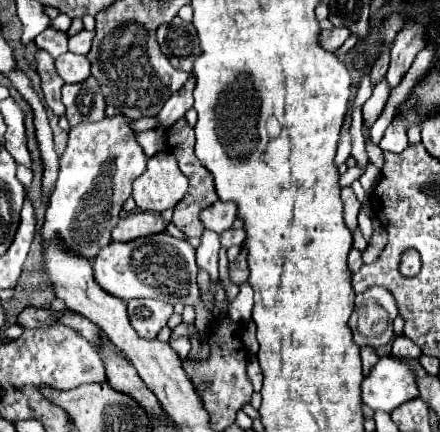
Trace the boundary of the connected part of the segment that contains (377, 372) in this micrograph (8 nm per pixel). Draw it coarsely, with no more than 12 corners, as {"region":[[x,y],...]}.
{"region":[[379,358],[361,384],[363,404],[391,412],[417,396],[407,364]]}

